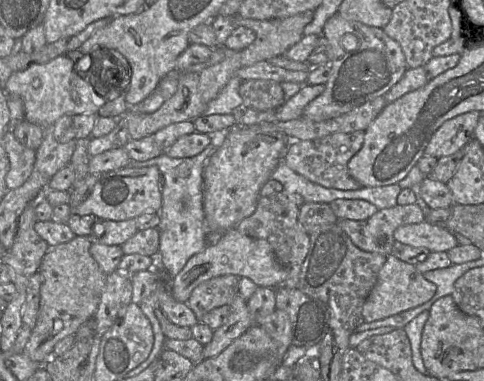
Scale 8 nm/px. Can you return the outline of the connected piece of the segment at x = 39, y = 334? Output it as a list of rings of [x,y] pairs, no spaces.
[[[75,236],[69,242],[50,247],[43,257],[39,272],[42,275],[40,307],[36,324],[23,351],[32,361],[44,364],[53,356],[57,342],[93,319],[99,306],[107,275],[90,254],[89,236]]]

